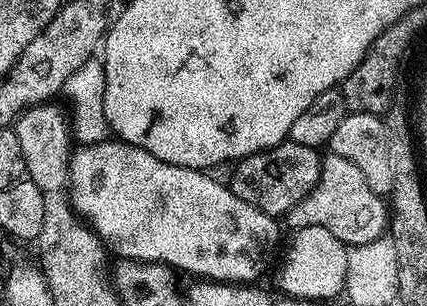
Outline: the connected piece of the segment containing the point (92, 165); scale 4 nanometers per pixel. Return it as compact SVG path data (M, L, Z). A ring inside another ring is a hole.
M106 140L89 145L78 145L69 155L68 200L72 203L72 207L76 213L87 223L89 229L103 243L109 246L110 244L113 245L114 252L121 254L117 256L120 256L122 259L134 260L136 262L159 262L179 272L180 270L186 270L189 274L201 274L197 276L204 276L206 279L215 282L256 283L258 281L256 278L264 272L265 265L272 260L273 253L277 250L277 241L281 238L281 230L277 227L278 219L274 215L263 212L251 204L247 204L247 200L239 200L239 196L235 196L224 181L216 182L209 174L212 173L205 170L192 170L190 166L167 164L163 160L151 156L151 152L147 152L138 146L133 146L130 142Z

